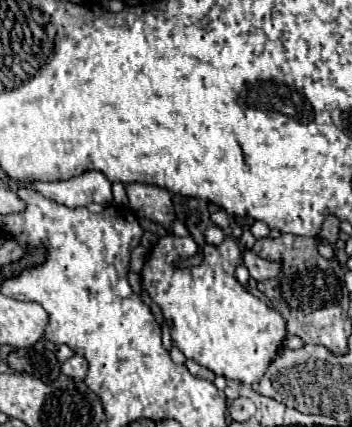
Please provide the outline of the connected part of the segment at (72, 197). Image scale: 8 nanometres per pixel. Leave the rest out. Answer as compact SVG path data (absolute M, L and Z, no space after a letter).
M87 171L79 177L57 183L31 183L41 195L67 207L87 207L89 201L111 205L111 181L99 171Z

